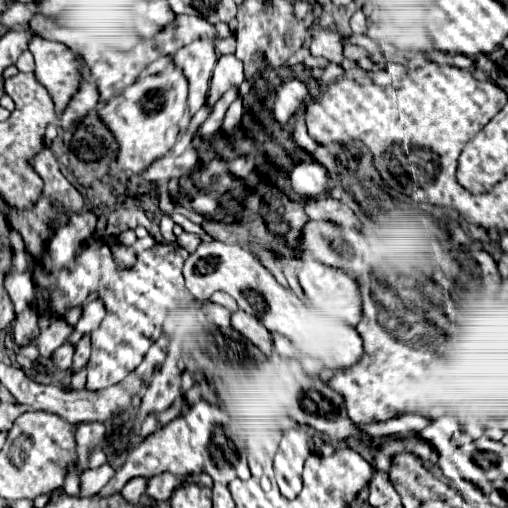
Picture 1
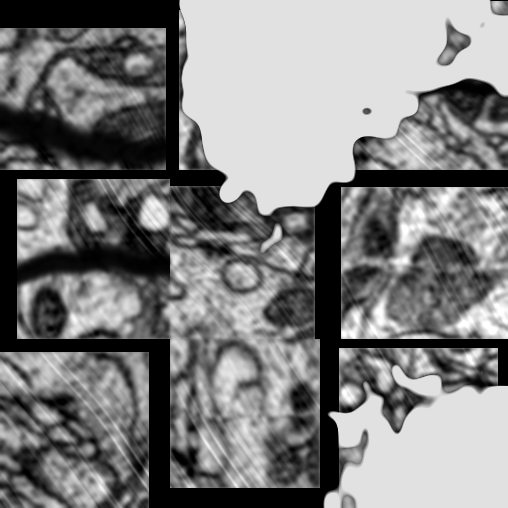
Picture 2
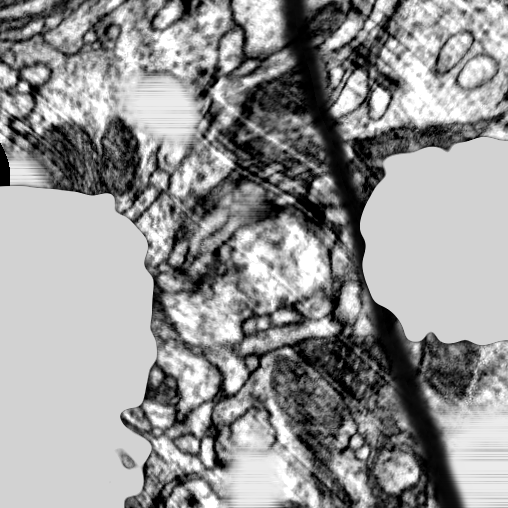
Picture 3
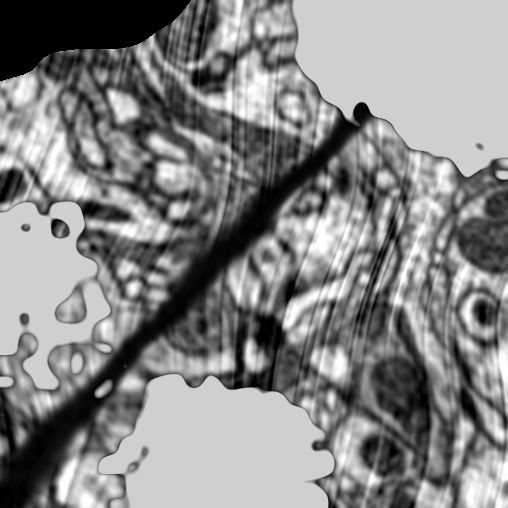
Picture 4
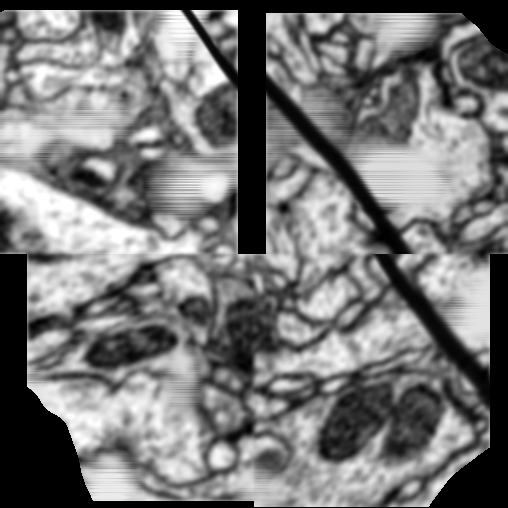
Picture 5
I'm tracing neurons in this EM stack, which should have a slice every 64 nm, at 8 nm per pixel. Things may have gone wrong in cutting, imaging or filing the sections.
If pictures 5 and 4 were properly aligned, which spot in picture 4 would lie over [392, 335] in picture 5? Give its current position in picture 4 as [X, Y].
[431, 197]

